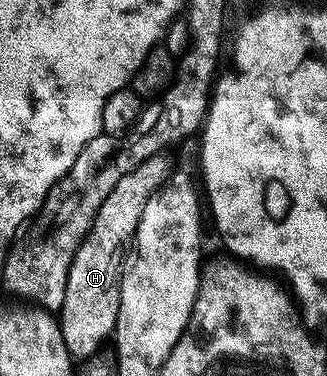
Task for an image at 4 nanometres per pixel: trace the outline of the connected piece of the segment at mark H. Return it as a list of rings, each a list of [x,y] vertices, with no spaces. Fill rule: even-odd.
[[[165,154],[151,156],[123,180],[115,188],[111,188],[111,196],[103,200],[91,228],[73,257],[73,263],[67,276],[63,304],[59,311],[59,325],[65,347],[74,359],[89,360],[105,341],[110,341],[117,327],[119,304],[121,303],[121,279],[123,267],[127,262],[125,249],[134,245],[139,220],[143,216],[143,208],[147,208],[147,200],[168,181],[171,173],[168,157]]]

